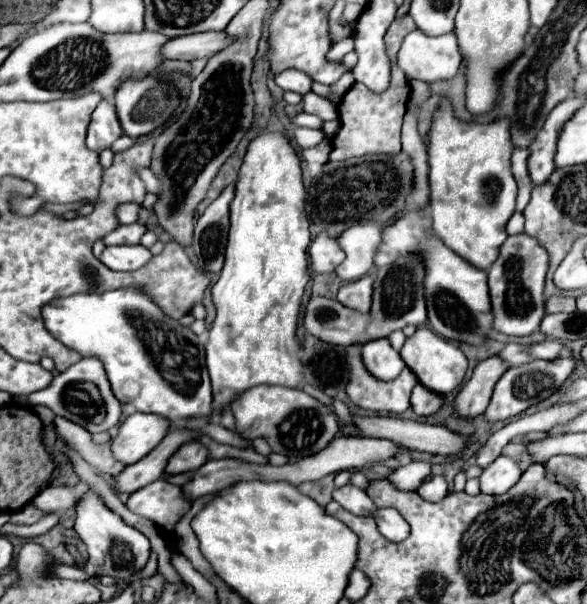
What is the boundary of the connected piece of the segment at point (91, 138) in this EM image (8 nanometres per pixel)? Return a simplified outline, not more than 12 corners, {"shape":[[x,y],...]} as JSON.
{"shape":[[103,99],[91,115],[87,147],[109,149],[123,135],[115,105]]}

